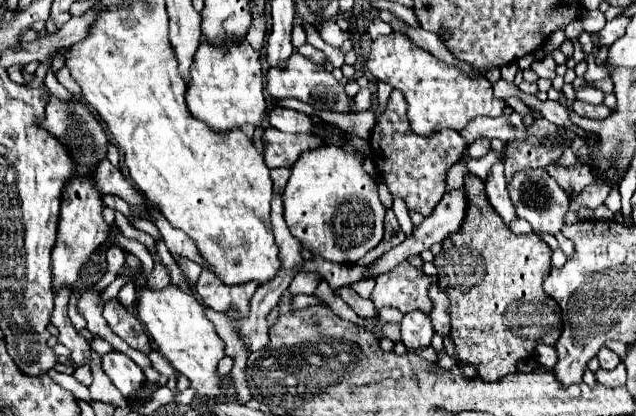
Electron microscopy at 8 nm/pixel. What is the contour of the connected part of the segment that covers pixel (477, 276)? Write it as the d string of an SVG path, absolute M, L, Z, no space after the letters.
M469 175L465 179L465 191L469 195L469 217L465 217L465 227L461 227L457 235L449 235L449 239L445 239L441 253L435 255L433 263L439 271L439 285L451 299L449 335L455 343L455 359L475 365L481 379L491 383L517 371L519 361L531 359L541 339L545 345L553 347L563 331L563 323L557 301L543 291L543 281L551 271L549 245L537 233L513 235L505 227L501 215L491 207L485 193L485 183L479 177Z

